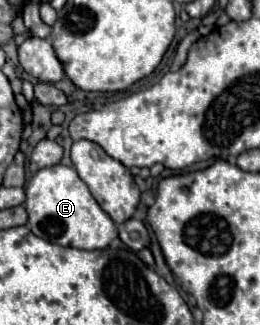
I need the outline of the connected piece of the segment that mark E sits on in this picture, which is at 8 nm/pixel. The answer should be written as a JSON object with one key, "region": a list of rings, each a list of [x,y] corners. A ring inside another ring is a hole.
{"region":[[[54,165],[40,169],[26,185],[26,203],[28,211],[28,227],[34,235],[64,247],[78,247],[78,249],[106,249],[112,239],[118,237],[116,223],[110,219],[108,213],[92,197],[86,183],[78,177],[74,167]]]}

